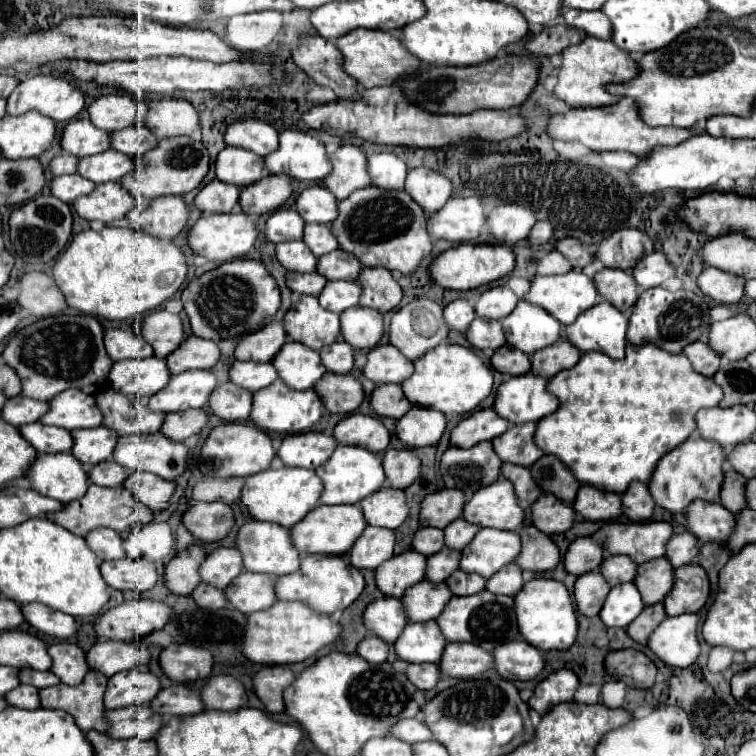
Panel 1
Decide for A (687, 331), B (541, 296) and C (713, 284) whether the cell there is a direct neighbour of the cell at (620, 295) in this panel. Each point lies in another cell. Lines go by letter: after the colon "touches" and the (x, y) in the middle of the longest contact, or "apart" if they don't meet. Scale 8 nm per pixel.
A: touches (635, 303)
B: touches (596, 288)
C: apart

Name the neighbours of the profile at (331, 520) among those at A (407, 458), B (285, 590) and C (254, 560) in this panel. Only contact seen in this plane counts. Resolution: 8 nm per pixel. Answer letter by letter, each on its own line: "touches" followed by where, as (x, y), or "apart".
A: apart
B: touches (325, 554)
C: touches (294, 543)

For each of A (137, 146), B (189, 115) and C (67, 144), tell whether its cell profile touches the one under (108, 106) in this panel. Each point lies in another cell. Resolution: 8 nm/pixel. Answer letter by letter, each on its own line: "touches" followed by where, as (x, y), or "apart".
A: touches (125, 127)
B: touches (147, 113)
C: touches (98, 127)

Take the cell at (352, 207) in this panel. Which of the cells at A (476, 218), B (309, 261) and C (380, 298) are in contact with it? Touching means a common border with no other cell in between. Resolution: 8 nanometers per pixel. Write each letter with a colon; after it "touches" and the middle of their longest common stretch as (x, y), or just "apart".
A: touches (427, 228)
B: apart
C: touches (380, 267)

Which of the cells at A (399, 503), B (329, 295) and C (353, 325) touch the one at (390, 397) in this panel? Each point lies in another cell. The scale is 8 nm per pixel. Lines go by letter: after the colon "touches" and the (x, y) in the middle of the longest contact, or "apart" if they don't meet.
A: apart
B: apart
C: apart

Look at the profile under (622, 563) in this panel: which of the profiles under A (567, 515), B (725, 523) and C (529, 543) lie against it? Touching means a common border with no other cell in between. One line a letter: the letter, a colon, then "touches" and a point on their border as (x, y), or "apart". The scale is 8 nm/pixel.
A: apart
B: apart
C: apart

